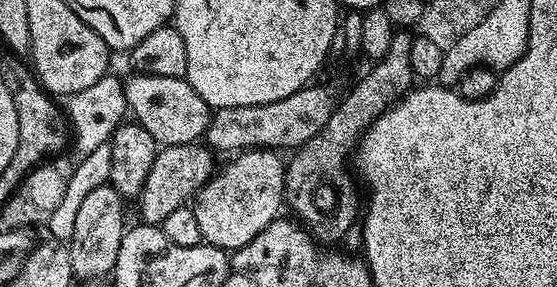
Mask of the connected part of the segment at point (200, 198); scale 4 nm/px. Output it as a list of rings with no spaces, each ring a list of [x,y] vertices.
[[[250,149],[236,155],[237,160],[230,164],[225,171],[216,173],[202,190],[197,191],[195,201],[192,203],[193,211],[195,212],[195,220],[199,223],[199,232],[202,239],[210,246],[218,246],[220,250],[232,252],[234,250],[242,250],[251,240],[255,240],[255,236],[259,236],[259,232],[263,232],[263,228],[267,228],[270,224],[277,221],[282,213],[283,203],[285,202],[285,171],[286,163],[282,160],[280,153],[274,152],[272,149]]]

